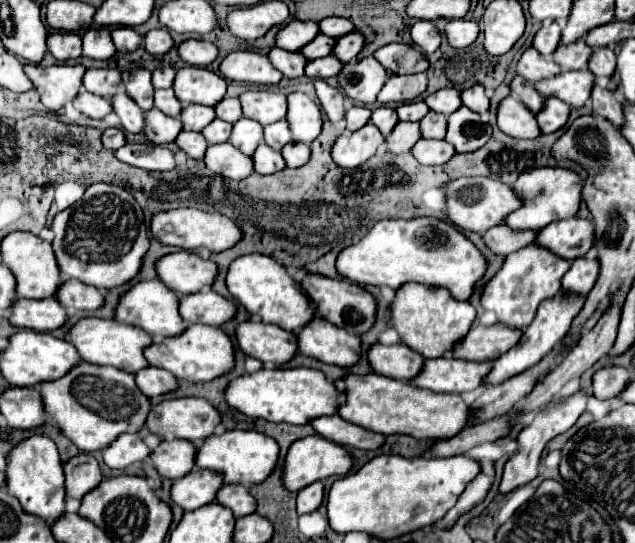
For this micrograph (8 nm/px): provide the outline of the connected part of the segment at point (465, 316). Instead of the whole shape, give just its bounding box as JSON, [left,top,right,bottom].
[392,283,476,359]

